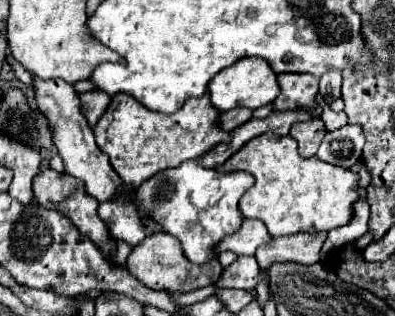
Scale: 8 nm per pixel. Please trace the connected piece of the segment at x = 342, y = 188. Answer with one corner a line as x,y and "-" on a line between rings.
258,135
216,169
248,171
254,175
256,183
240,199
240,211
246,219
264,221
272,237
294,235
300,231
332,231
342,227
350,221
352,203
358,199
358,173
324,163
318,157
300,157
296,141
288,135

